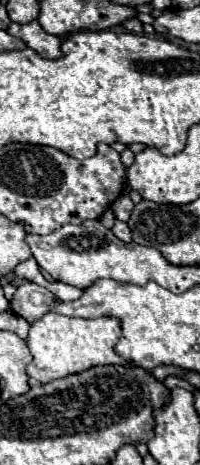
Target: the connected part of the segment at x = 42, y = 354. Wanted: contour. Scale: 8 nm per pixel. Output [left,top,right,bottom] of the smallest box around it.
[26,314,130,384]

